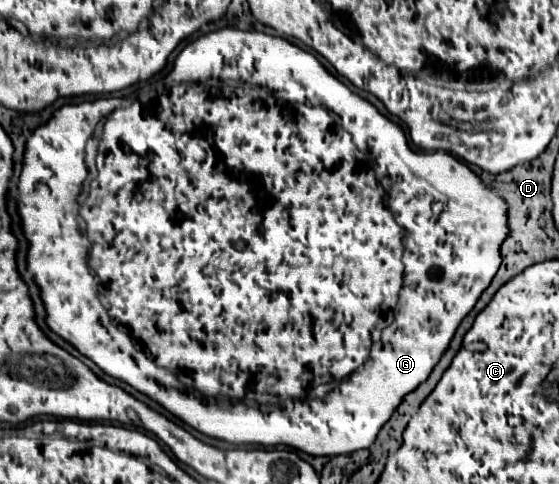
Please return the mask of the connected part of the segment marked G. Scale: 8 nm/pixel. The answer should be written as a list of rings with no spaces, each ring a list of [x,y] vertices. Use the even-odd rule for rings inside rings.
[[[224,27],[224,29],[218,29],[218,31],[212,31],[212,33],[208,33],[208,35],[202,35],[202,37],[200,37],[200,39],[196,39],[196,41],[194,41],[194,43],[190,43],[190,45],[186,45],[186,47],[184,47],[184,49],[182,49],[182,51],[180,51],[180,55],[178,55],[178,57],[176,57],[176,61],[174,61],[174,69],[172,69],[172,71],[170,71],[170,75],[168,75],[168,79],[166,79],[166,91],[164,91],[164,93],[162,93],[162,95],[156,95],[156,97],[150,97],[150,99],[142,99],[142,101],[138,101],[138,103],[132,103],[132,105],[130,105],[130,107],[126,107],[126,105],[128,105],[128,101],[126,101],[126,99],[118,99],[118,97],[100,97],[100,98],[98,98],[98,99],[96,99],[96,100],[87,100],[87,101],[86,101],[86,103],[78,103],[78,105],[64,105],[64,107],[62,107],[62,109],[58,109],[58,111],[56,111],[56,113],[54,113],[54,117],[52,117],[52,119],[50,119],[50,121],[48,121],[48,123],[46,123],[46,125],[42,125],[42,127],[38,127],[38,129],[36,129],[36,131],[34,131],[34,133],[32,133],[32,135],[30,135],[30,139],[28,139],[28,143],[26,143],[26,153],[24,153],[24,167],[22,167],[22,173],[20,173],[20,181],[18,181],[18,201],[20,201],[20,205],[18,205],[18,211],[20,211],[20,217],[22,217],[22,229],[24,229],[24,233],[26,233],[26,237],[28,237],[28,241],[30,241],[30,251],[28,251],[28,267],[30,267],[30,271],[32,271],[32,273],[34,273],[34,279],[36,279],[36,283],[38,283],[38,285],[40,285],[40,289],[42,289],[42,301],[44,301],[44,305],[46,305],[46,313],[48,313],[48,319],[46,319],[46,323],[48,323],[48,327],[50,327],[50,329],[52,329],[52,331],[56,331],[56,333],[58,333],[58,335],[60,335],[60,337],[62,337],[62,339],[66,339],[66,341],[70,341],[70,343],[72,343],[72,345],[74,345],[74,347],[76,347],[76,349],[78,349],[78,351],[80,351],[80,353],[82,353],[82,355],[86,355],[86,357],[90,357],[90,359],[92,359],[92,361],[94,361],[94,363],[96,363],[96,365],[98,365],[98,367],[100,367],[100,369],[102,369],[102,371],[106,371],[106,373],[108,373],[108,375],[112,375],[112,377],[116,377],[116,379],[122,379],[122,381],[126,381],[126,383],[128,383],[128,385],[132,385],[132,387],[134,387],[134,389],[138,389],[138,391],[142,391],[142,393],[146,393],[146,395],[148,395],[148,397],[150,397],[150,399],[154,399],[154,401],[158,401],[158,403],[160,403],[160,405],[164,405],[164,407],[166,407],[166,409],[168,409],[168,411],[170,411],[170,413],[172,413],[172,415],[176,415],[176,417],[180,417],[180,419],[182,419],[182,421],[184,421],[184,423],[188,423],[188,425],[190,425],[190,427],[194,427],[194,429],[196,429],[196,431],[200,431],[200,433],[204,433],[204,435],[208,435],[208,437],[216,437],[216,439],[222,439],[222,441],[228,441],[228,443],[236,443],[236,445],[250,445],[250,443],[256,443],[256,445],[274,445],[274,443],[276,443],[276,445],[294,445],[294,447],[296,447],[296,449],[298,449],[298,451],[304,451],[304,453],[308,453],[308,455],[328,455],[328,457],[334,457],[334,455],[340,455],[340,454],[348,454],[348,453],[352,453],[352,452],[354,452],[354,451],[357,451],[357,450],[359,450],[359,449],[362,449],[362,448],[369,448],[369,447],[370,447],[370,445],[372,445],[372,443],[373,443],[373,442],[374,442],[374,440],[375,440],[375,439],[376,439],[376,435],[378,435],[378,431],[380,431],[380,427],[382,427],[382,425],[384,425],[384,423],[386,423],[386,421],[388,421],[388,419],[390,419],[390,415],[392,415],[392,413],[394,413],[394,409],[396,409],[396,407],[398,407],[398,405],[400,405],[400,401],[402,401],[402,397],[404,397],[404,395],[406,395],[406,393],[410,393],[410,391],[414,391],[414,389],[416,389],[416,387],[418,387],[418,385],[420,385],[420,383],[422,383],[422,381],[424,381],[424,379],[426,379],[426,377],[428,377],[428,375],[430,375],[430,371],[432,371],[432,367],[434,367],[434,365],[436,365],[436,363],[438,363],[438,359],[440,359],[440,357],[442,357],[442,353],[444,353],[444,351],[446,351],[446,349],[448,349],[448,345],[450,345],[450,339],[452,339],[452,337],[454,337],[454,331],[456,331],[456,329],[458,329],[458,325],[460,325],[460,321],[462,321],[462,319],[464,319],[464,317],[466,317],[466,315],[468,315],[468,313],[470,313],[470,309],[472,309],[472,307],[474,307],[474,305],[476,305],[476,301],[478,301],[478,297],[480,297],[480,295],[482,295],[482,291],[484,291],[484,289],[486,289],[486,287],[488,287],[488,285],[490,285],[490,281],[492,281],[492,277],[494,277],[494,275],[496,275],[496,271],[498,271],[498,267],[500,267],[500,255],[498,255],[498,251],[500,251],[500,245],[502,245],[502,239],[506,239],[506,203],[504,203],[504,201],[502,201],[502,199],[500,199],[500,197],[498,197],[498,195],[494,195],[494,191],[490,191],[490,189],[488,189],[488,187],[486,187],[486,185],[484,185],[484,183],[482,183],[482,181],[480,181],[480,179],[478,179],[478,175],[474,175],[474,173],[472,173],[472,171],[470,171],[470,169],[468,169],[468,167],[466,167],[466,165],[464,165],[464,163],[460,163],[460,161],[458,161],[458,159],[456,159],[456,157],[452,157],[452,155],[448,155],[448,153],[416,153],[416,151],[412,151],[412,149],[410,149],[410,147],[408,147],[408,143],[406,143],[406,135],[404,135],[404,129],[402,129],[402,127],[400,127],[400,125],[398,125],[398,123],[394,123],[394,121],[390,121],[390,119],[388,119],[388,117],[384,117],[384,115],[382,115],[382,113],[380,113],[380,111],[376,111],[376,107],[374,107],[374,105],[372,105],[372,103],[368,103],[368,101],[364,101],[364,99],[362,99],[362,97],[358,97],[358,95],[356,95],[356,93],[352,93],[352,91],[350,91],[350,89],[348,89],[348,87],[346,87],[346,85],[344,85],[344,83],[342,83],[342,81],[338,81],[338,79],[336,79],[336,77],[332,77],[332,75],[330,75],[330,73],[328,73],[328,71],[326,71],[326,69],[324,69],[324,67],[322,67],[322,65],[320,65],[320,61],[318,61],[318,59],[316,59],[316,57],[314,57],[314,55],[312,55],[312,53],[308,53],[308,51],[304,51],[304,49],[300,49],[300,47],[298,47],[298,45],[294,45],[294,43],[290,43],[290,41],[286,41],[286,39],[282,39],[282,37],[272,37],[272,35],[266,35],[266,33],[258,33],[258,31],[240,31],[240,29],[230,29],[230,27]],[[330,111],[332,111],[332,113],[336,113],[336,115],[338,115],[338,117],[340,117],[340,121],[342,121],[342,125],[344,125],[344,127],[342,127],[342,129],[344,129],[344,131],[338,131],[338,129],[336,129],[336,127],[334,127],[334,121],[332,121],[332,117],[330,117]],[[106,113],[112,113],[112,115],[110,115],[110,117],[108,117],[108,121],[106,121],[106,125],[104,125],[104,139],[102,139],[102,143],[100,143],[100,151],[98,151],[98,157],[96,157],[96,167],[98,167],[98,177],[96,177],[96,179],[94,179],[94,181],[92,181],[92,185],[90,185],[90,195],[88,195],[88,199],[86,199],[86,203],[84,203],[84,205],[82,205],[82,219],[84,219],[84,221],[86,221],[86,237],[88,237],[88,239],[90,239],[90,241],[88,241],[88,239],[86,239],[86,237],[84,237],[84,235],[82,235],[82,231],[80,231],[80,225],[78,225],[78,209],[80,209],[80,201],[78,201],[78,191],[82,191],[82,189],[84,189],[84,183],[86,183],[86,181],[90,181],[90,169],[88,169],[88,167],[86,167],[86,161],[84,161],[84,155],[86,155],[86,141],[88,141],[88,137],[90,137],[90,133],[94,133],[94,129],[96,129],[96,125],[98,125],[98,123],[100,123],[100,121],[102,121],[102,117],[104,117],[104,115],[106,115]],[[352,139],[353,139],[353,142],[354,142],[354,143],[355,143],[355,144],[356,144],[356,146],[357,146],[357,147],[358,147],[358,149],[362,149],[362,148],[364,148],[364,149],[367,149],[367,150],[368,150],[368,151],[369,151],[369,155],[370,155],[370,157],[372,157],[372,159],[374,159],[374,161],[376,161],[376,163],[378,163],[378,166],[374,166],[374,171],[372,171],[372,169],[370,169],[370,165],[368,165],[368,157],[364,157],[364,153],[360,153],[360,151],[358,151],[358,149],[356,149],[356,147],[354,147],[354,143],[352,143]],[[90,267],[92,267],[92,271],[94,271],[94,273],[96,273],[96,275],[98,275],[98,277],[100,277],[100,283],[102,283],[102,287],[104,287],[104,289],[106,289],[106,295],[104,295],[104,299],[106,299],[106,301],[104,301],[104,306],[103,306],[103,305],[102,305],[102,303],[101,303],[101,301],[100,301],[100,292],[99,292],[99,290],[101,290],[101,287],[100,287],[100,286],[99,286],[99,285],[98,285],[98,283],[90,283]],[[104,307],[106,307],[106,309],[108,309],[108,313],[110,313],[110,315],[112,315],[112,317],[120,317],[120,321],[122,321],[122,323],[124,323],[124,325],[126,325],[126,327],[128,327],[128,331],[130,331],[130,335],[132,335],[132,339],[134,339],[134,341],[136,341],[136,343],[140,343],[140,347],[142,347],[142,349],[144,349],[144,351],[146,351],[146,353],[148,353],[148,355],[150,355],[150,357],[154,357],[154,359],[156,359],[156,361],[158,361],[158,363],[160,363],[160,365],[164,365],[164,367],[170,367],[170,369],[174,369],[174,371],[182,371],[182,373],[184,373],[184,375],[182,375],[182,377],[180,377],[180,381],[182,381],[182,383],[184,383],[184,387],[186,387],[186,389],[190,389],[190,391],[186,391],[186,389],[172,389],[172,387],[164,387],[164,385],[160,385],[160,383],[158,383],[158,381],[156,381],[156,379],[152,379],[152,377],[150,377],[150,375],[146,375],[146,373],[142,373],[142,375],[138,375],[138,377],[136,377],[136,375],[134,375],[134,359],[132,359],[132,357],[130,357],[130,355],[128,355],[128,353],[124,353],[124,351],[122,351],[122,349],[120,349],[120,347],[116,347],[116,345],[114,345],[114,341],[112,341],[112,337],[110,337],[110,333],[108,333],[108,331],[106,331],[106,327],[104,327],[104,325],[102,325],[102,321],[100,321],[100,317],[98,317],[98,315],[99,315],[99,314],[100,314],[100,313],[101,313],[101,312],[102,312],[102,310],[103,310],[103,309],[105,309],[105,308],[104,308]],[[316,375],[322,375],[322,377],[324,377],[324,381],[328,381],[328,377],[332,377],[332,379],[334,379],[334,381],[338,381],[338,385],[336,385],[336,387],[334,387],[334,391],[330,391],[330,393],[326,393],[326,397],[324,397],[324,399],[318,399],[318,397],[308,397],[308,391],[310,391],[310,387],[314,387],[314,385],[318,385],[318,383],[320,383],[320,381],[322,381],[322,379],[320,379],[320,377],[316,377]],[[272,397],[274,397],[274,399],[276,399],[276,407],[274,407],[274,409],[272,409],[272,411],[262,411],[262,409],[260,409],[260,405],[264,405],[264,403],[266,403],[266,401],[272,401]]]

